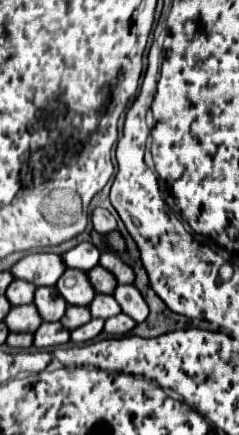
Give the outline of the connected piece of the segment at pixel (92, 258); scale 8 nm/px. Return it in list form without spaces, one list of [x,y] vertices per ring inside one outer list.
[[[79,243],[71,251],[67,251],[63,257],[65,257],[67,267],[81,269],[81,271],[91,271],[99,263],[101,251],[93,243]]]

